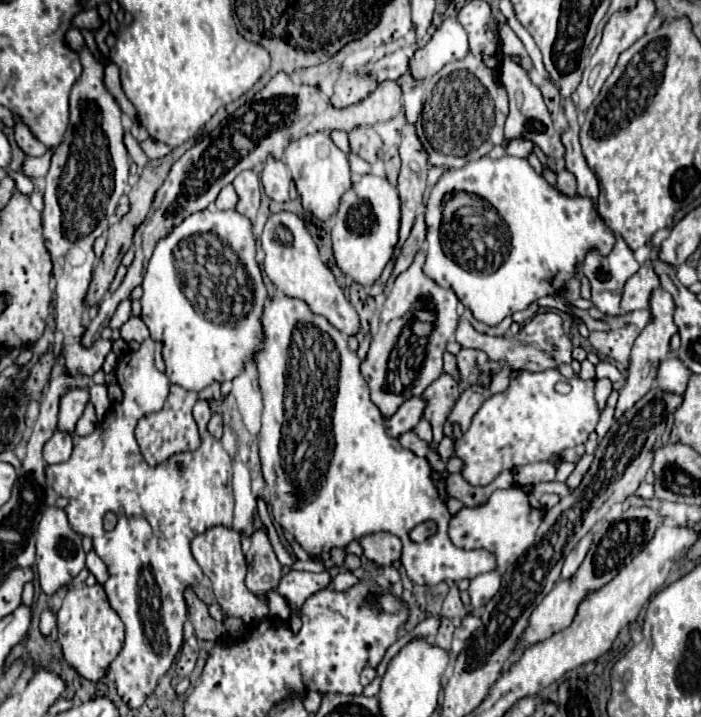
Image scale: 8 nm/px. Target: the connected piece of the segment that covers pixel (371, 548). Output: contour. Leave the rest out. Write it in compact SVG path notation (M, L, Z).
M378 532L378 534L364 536L360 544L364 548L366 558L382 566L392 566L402 556L402 542L398 536L390 532Z

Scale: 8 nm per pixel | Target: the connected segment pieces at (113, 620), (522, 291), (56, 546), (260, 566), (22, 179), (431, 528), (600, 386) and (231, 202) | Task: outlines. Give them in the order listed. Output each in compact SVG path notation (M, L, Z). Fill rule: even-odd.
M100 584L70 588L62 608L56 614L58 622L58 640L62 644L64 660L86 680L98 682L104 678L110 662L122 648L124 642L124 624L120 616L108 604L106 592Z
M508 154L502 156L502 158L498 158L498 160L492 160L492 158L484 156L484 158L480 158L480 160L468 162L464 168L446 172L446 174L438 180L438 184L434 186L432 194L428 196L428 202L426 202L426 224L428 224L428 234L426 234L426 246L428 246L426 252L428 252L428 256L426 256L426 264L424 264L424 274L426 274L428 278L432 278L436 284L440 284L442 288L444 288L444 286L452 288L454 294L458 296L458 300L460 300L466 308L472 310L474 318L480 320L480 322L484 322L484 324L490 324L490 326L500 324L506 316L512 316L514 312L526 310L532 302L536 302L536 300L542 298L542 296L548 296L548 294L554 296L554 294L558 294L558 292L566 286L566 282L568 282L570 278L574 278L578 266L584 262L584 258L586 258L586 254L588 254L590 250L596 250L600 256L608 256L608 252L612 250L612 246L614 246L614 242L616 242L614 232L604 224L604 220L602 220L600 214L596 212L594 200L592 200L592 198L580 196L580 194L576 194L576 196L572 198L572 196L566 196L566 194L558 192L558 188L550 186L550 184L544 180L544 176L538 174L538 172L528 164L526 158L516 158L516 156L508 156ZM456 192L466 192L466 194L470 194L470 196L478 196L478 198L480 198L480 218L470 218L470 224L444 224L444 208L446 208L448 200L450 200Z
M48 506L36 534L36 568L38 568L38 578L44 594L52 596L58 590L66 588L72 578L84 568L84 550L82 550L82 536L76 534L66 518L66 512Z
M256 530L250 538L250 550L246 552L246 586L262 598L266 590L274 590L282 578L282 566L276 560L276 554L268 542L264 530Z
M8 171L8 176L16 180L16 188L14 188L16 192L26 194L26 196L30 196L30 194L34 192L34 182L32 182L28 176L14 171Z
M422 522L422 524L418 524L418 526L410 532L409 536L412 541L421 543L425 539L430 538L434 532L436 532L436 524L432 524L432 522Z
M608 378L596 380L596 402L598 402L598 408L600 408L600 410L604 408L606 398L608 398L610 392L612 392L612 382L610 382Z
M228 184L228 186L224 186L224 188L220 190L220 194L218 194L218 198L216 198L216 208L218 208L218 210L228 210L228 208L234 208L236 202L238 202L238 194L236 194L234 186Z

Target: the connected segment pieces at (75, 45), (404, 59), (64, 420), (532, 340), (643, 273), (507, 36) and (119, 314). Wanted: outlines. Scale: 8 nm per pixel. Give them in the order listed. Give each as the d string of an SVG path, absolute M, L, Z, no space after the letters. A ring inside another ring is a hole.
M70 28L65 34L66 43L72 50L79 52L85 46L84 38L78 28Z
M412 46L408 50L396 50L392 54L386 54L384 58L380 58L370 70L374 72L374 76L378 78L378 82L384 80L398 80L400 76L408 74L408 60L412 56L412 52L418 46Z
M72 390L68 394L62 396L60 400L60 418L58 418L58 428L66 430L66 432L74 432L74 426L78 422L78 418L84 412L86 402L90 400L88 390Z
M548 312L548 314L538 314L538 316L548 316L548 320L546 318L532 320L532 336L526 332L524 336L520 334L520 340L514 340L510 336L496 338L496 336L480 334L480 332L476 332L472 328L470 322L460 320L460 324L456 328L456 342L462 348L478 348L478 350L484 350L492 360L498 360L498 362L508 364L514 372L542 372L542 370L548 370L548 368L558 368L560 364L570 364L572 362L572 356L570 356L572 342L570 342L570 338L562 330L560 314ZM544 324L550 324L548 330L546 330Z
M644 262L640 266L640 270L628 278L628 282L624 284L624 294L622 294L622 310L624 312L632 312L638 308L648 308L648 300L652 290L660 288L658 276L652 268L652 262Z
M506 20L500 22L498 28L500 28L502 52L504 52L504 54L516 54L516 56L520 58L520 62L522 62L522 68L524 68L526 72L530 72L530 68L532 68L532 60L530 60L530 56L526 54L526 50L524 50L524 46L522 46L520 38L514 34L514 30L508 26Z
M131 300L122 301L110 319L109 327L112 330L120 329L121 326L131 317Z

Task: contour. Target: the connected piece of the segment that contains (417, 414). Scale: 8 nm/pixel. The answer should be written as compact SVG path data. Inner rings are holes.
M412 396L412 398L408 398L408 400L396 410L396 414L386 420L386 430L388 430L388 434L394 436L394 438L398 438L400 434L412 430L412 428L420 422L420 418L422 418L422 414L424 414L424 408L426 408L426 400L424 400L422 396Z

